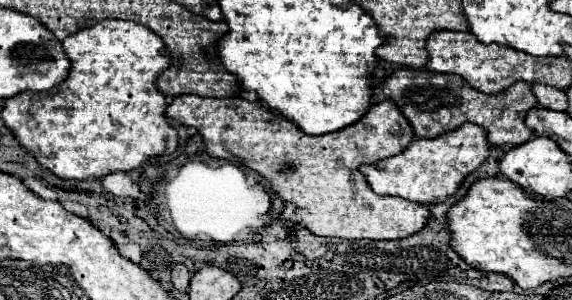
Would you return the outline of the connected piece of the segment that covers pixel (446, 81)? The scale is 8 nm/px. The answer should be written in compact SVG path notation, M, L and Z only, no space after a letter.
M396 70L380 84L382 92L398 104L406 120L410 122L416 138L434 138L442 132L454 130L462 122L472 122L482 126L488 132L490 144L518 146L530 140L534 134L524 124L524 116L530 108L536 106L534 94L530 92L528 82L514 82L510 88L498 94L482 94L468 86L468 82L456 74L436 74L430 70Z

